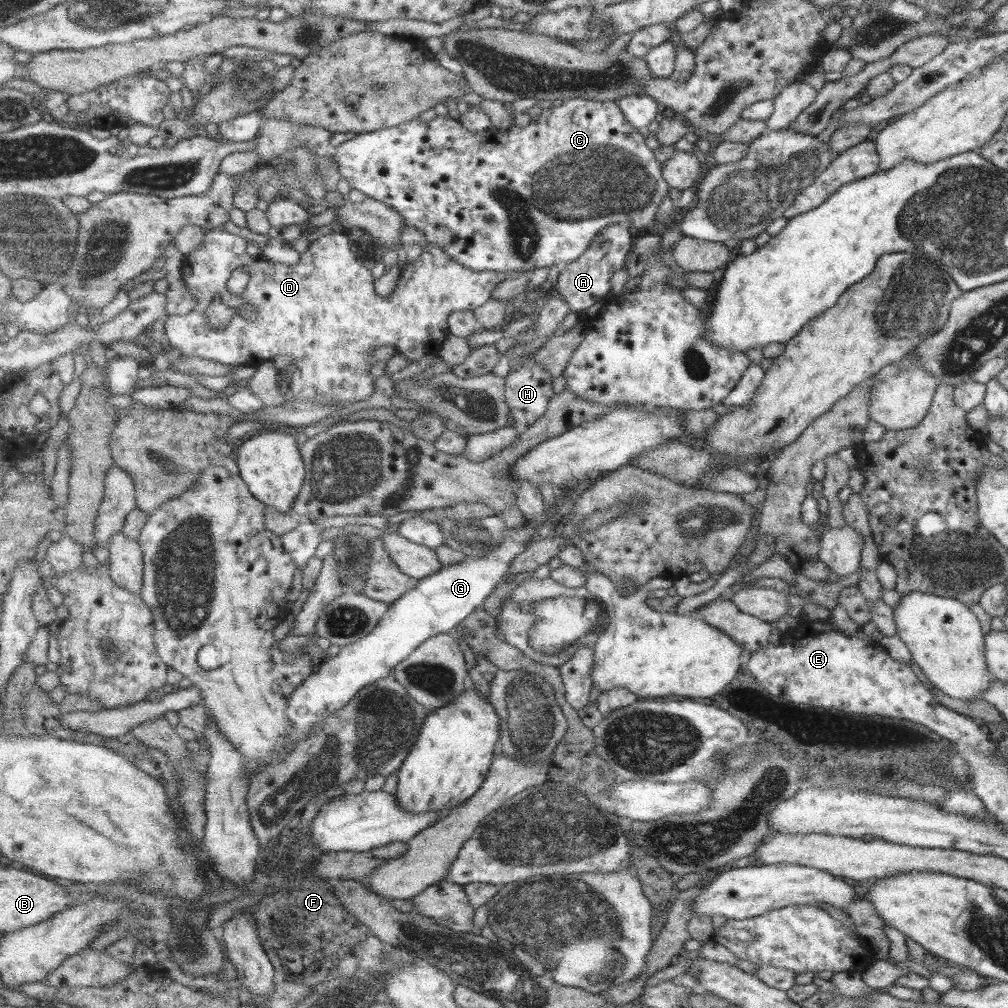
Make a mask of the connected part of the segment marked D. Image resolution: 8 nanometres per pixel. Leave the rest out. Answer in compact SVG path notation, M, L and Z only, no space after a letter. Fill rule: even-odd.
M220 227L207 232L204 231L201 246L197 250L185 255L185 258L183 259L181 266L181 280L189 293L197 298L197 303L186 315L171 315L168 317L164 325L165 344L167 349L177 350L180 356L199 357L223 365L229 365L233 368L241 365L250 365L251 367L258 368L264 361L271 361L275 356L289 356L293 359L293 365L295 367L289 381L289 399L303 400L303 402L315 402L315 404L327 404L327 406L337 406L337 408L341 409L353 402L364 401L369 399L370 396L373 396L373 392L375 392L376 377L371 375L371 370L375 368L375 364L372 364L369 354L375 347L392 346L394 350L397 350L398 354L404 355L414 362L423 360L423 358L427 357L429 354L439 354L443 343L445 343L445 340L447 340L450 334L448 321L451 313L456 310L474 311L476 308L483 306L486 302L489 302L490 299L492 299L494 290L496 290L498 284L505 279L506 273L492 270L473 270L471 267L466 267L463 263L460 263L456 258L453 258L443 247L437 246L433 243L428 243L423 248L422 253L417 259L408 261L405 264L405 267L401 270L394 291L390 295L384 297L377 294L377 290L375 290L375 278L373 278L373 274L371 274L371 269L369 270L367 266L363 266L359 259L357 259L357 256L353 254L349 238L347 238L346 233L340 231L340 229L334 228L329 234L327 234L327 236L322 236L311 242L309 248L303 253L302 260L291 266L281 262L269 261L262 257L253 260L253 258L250 258L249 254L247 254L247 240L241 238L241 236L231 234L231 232L227 232L227 230ZM241 267L248 268L252 279L249 281L249 286L247 286L245 294L235 294L227 288L227 283L229 282L229 278L231 278L231 274ZM216 299L224 302L227 306L230 306L235 310L237 307L243 306L245 303L251 303L256 306L258 316L256 316L256 318L245 318L240 312L238 312L238 310L236 310L236 315L231 319L231 324L229 324L229 326L223 328L215 327L209 322L206 312L209 305L213 304L213 301Z

